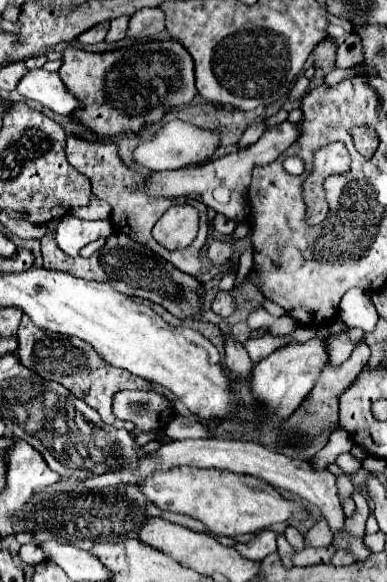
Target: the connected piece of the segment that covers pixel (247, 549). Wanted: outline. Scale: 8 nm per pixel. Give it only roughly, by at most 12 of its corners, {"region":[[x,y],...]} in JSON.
{"region":[[265,530],[237,552],[253,562],[277,552],[277,532]]}

